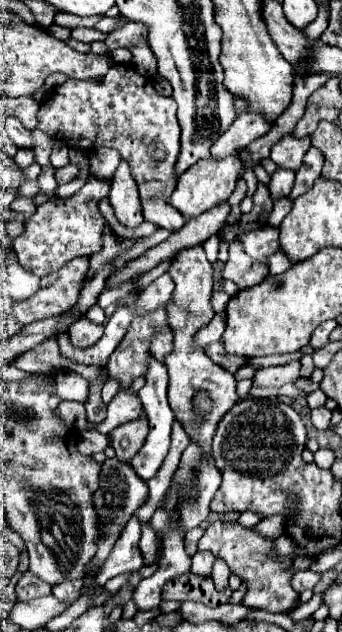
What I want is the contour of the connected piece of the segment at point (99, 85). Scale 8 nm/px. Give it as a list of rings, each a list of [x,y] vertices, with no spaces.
[[[115,64],[98,80],[68,79],[52,90],[38,112],[38,130],[70,148],[114,148],[130,164],[132,178],[138,184],[142,214],[160,228],[180,230],[184,216],[168,204],[176,188],[176,156],[180,154],[180,126],[176,120],[176,100],[160,96],[154,82],[129,65]]]

